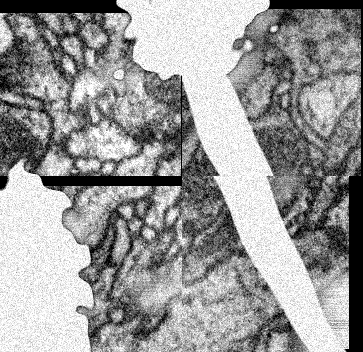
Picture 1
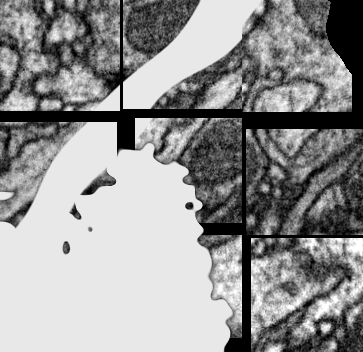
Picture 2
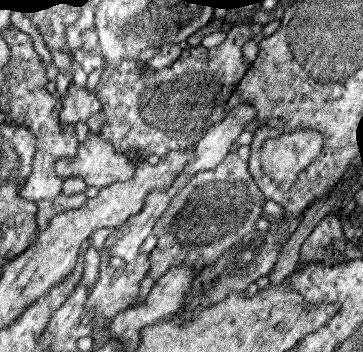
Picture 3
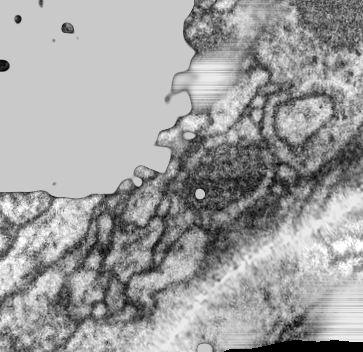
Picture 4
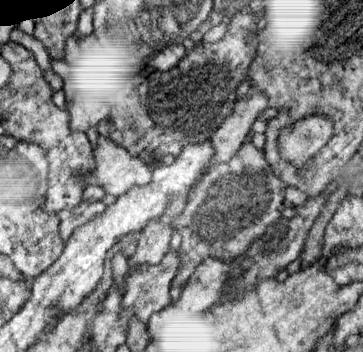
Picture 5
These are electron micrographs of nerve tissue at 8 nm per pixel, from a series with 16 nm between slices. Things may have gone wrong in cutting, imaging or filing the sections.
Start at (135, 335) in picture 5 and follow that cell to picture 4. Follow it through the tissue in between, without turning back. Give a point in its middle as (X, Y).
(115, 297)

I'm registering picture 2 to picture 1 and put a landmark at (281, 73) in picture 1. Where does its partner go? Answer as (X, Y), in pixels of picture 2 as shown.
(242, 76)

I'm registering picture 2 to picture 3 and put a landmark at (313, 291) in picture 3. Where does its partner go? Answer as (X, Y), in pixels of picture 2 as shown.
(322, 251)

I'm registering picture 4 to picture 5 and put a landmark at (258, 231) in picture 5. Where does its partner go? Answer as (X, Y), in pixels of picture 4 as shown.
(247, 205)

